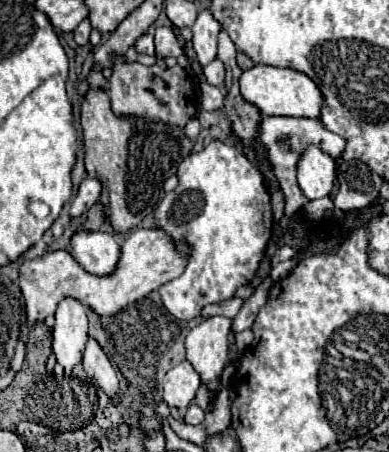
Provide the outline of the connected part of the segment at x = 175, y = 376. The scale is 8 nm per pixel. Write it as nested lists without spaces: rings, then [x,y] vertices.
[[[182,360],[178,366],[166,372],[164,378],[164,402],[174,408],[186,408],[200,386],[200,374],[188,364],[188,360]]]

